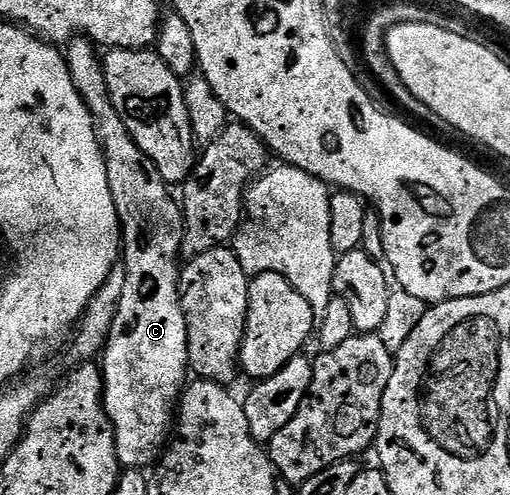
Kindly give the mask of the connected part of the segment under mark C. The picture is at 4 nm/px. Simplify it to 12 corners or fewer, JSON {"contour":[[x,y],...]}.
{"contour":[[64,45],[126,267],[100,354],[119,466],[159,460],[187,384],[182,206]]}

